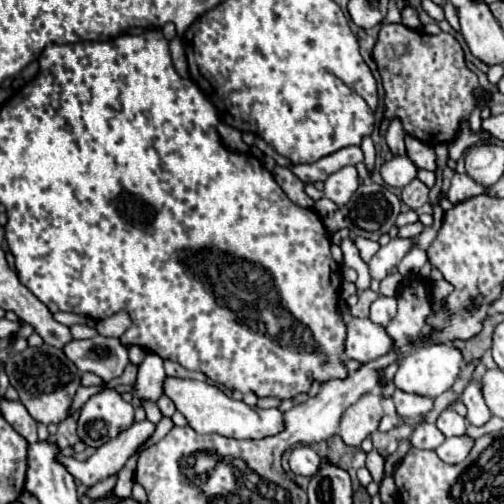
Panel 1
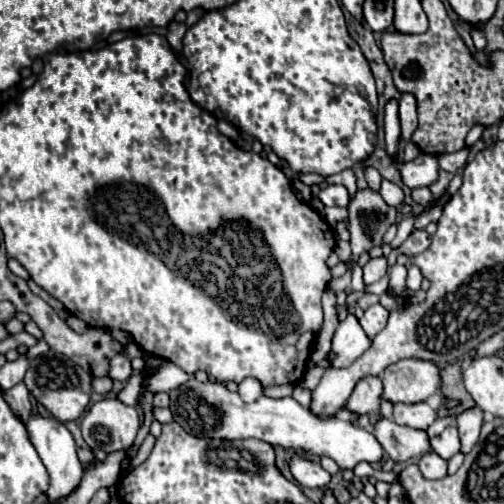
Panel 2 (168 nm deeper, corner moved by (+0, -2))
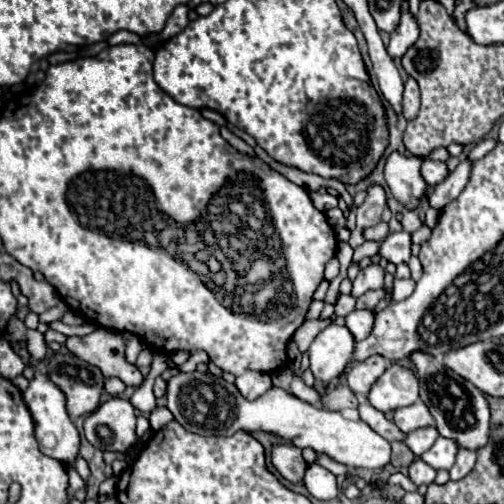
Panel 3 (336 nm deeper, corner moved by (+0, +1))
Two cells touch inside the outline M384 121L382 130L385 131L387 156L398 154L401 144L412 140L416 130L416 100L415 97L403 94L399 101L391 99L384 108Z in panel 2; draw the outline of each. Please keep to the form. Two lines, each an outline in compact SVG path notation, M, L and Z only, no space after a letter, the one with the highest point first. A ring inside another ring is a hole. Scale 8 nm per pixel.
M403 94L398 101L398 116L400 122L401 144L412 140L413 132L416 130L416 100L415 97Z
M391 99L384 108L384 115L382 130L385 131L386 152L390 157L397 152L397 144L399 145L398 154L401 146L398 101Z

